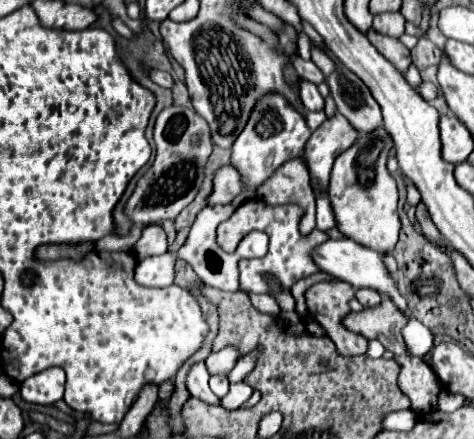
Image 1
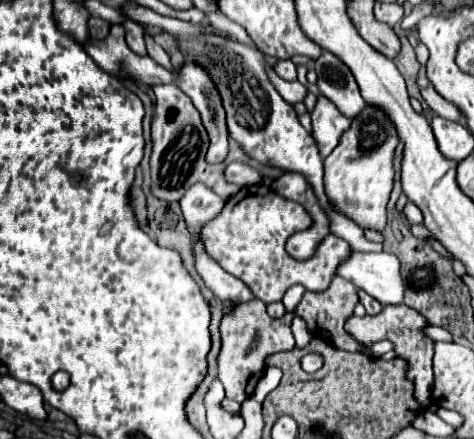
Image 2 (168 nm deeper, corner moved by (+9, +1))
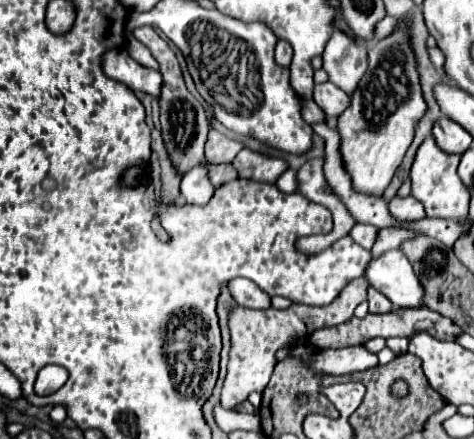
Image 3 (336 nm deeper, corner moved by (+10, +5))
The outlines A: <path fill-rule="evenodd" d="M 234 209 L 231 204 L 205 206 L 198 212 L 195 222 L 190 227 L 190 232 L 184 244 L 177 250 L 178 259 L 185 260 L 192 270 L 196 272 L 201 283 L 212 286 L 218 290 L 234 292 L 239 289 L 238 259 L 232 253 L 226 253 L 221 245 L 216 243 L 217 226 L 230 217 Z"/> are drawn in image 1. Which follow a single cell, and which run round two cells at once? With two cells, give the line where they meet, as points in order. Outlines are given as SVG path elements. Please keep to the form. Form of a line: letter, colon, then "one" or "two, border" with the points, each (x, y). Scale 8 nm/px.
A: one

